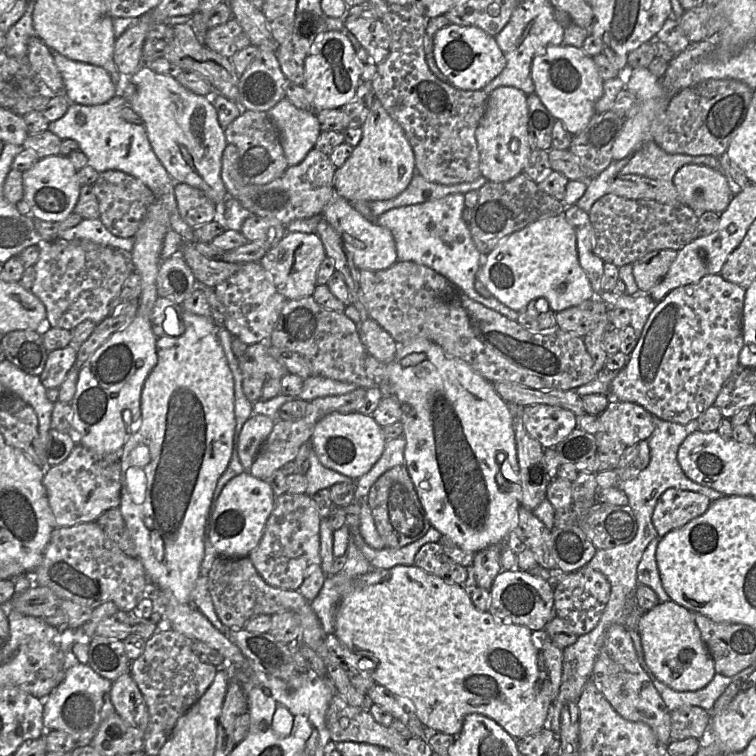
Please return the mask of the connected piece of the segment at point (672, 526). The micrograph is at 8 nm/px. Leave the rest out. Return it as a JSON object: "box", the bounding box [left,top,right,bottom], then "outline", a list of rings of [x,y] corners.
{"box":[652,488,712,538],"outline":[[[675,488],[667,489],[657,500],[652,522],[659,538],[681,528],[704,514],[712,501],[705,495]]]}

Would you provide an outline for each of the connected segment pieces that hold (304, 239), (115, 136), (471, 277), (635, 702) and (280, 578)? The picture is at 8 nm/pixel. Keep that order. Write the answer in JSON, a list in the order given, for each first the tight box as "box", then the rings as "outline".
[{"box":[259,232,326,300],"outline":[[[287,232],[259,263],[271,275],[279,293],[287,300],[296,300],[313,295],[317,286],[318,269],[326,257],[323,242],[318,234]]]},{"box":[48,95,194,260],"outline":[[[115,95],[108,102],[100,105],[81,105],[70,103],[66,113],[55,121],[49,122],[48,129],[61,140],[73,139],[79,144],[79,149],[86,155],[88,165],[101,173],[108,170],[118,170],[127,173],[144,183],[159,199],[170,218],[170,230],[166,234],[161,251],[161,259],[165,260],[174,254],[180,254],[184,241],[194,242],[193,230],[180,216],[174,194],[174,181],[166,171],[153,151],[146,129],[141,124],[133,124],[121,116],[127,100],[121,95]]]},{"box":[375,193,519,320],"outline":[[[455,193],[419,204],[390,209],[375,219],[389,229],[394,237],[397,260],[413,261],[427,266],[446,277],[461,288],[472,300],[517,320],[519,312],[512,310],[494,297],[485,297],[477,292],[475,281],[480,268],[480,252],[477,250],[470,231],[462,219],[465,194]]]},{"box":[592,624,671,746],"outline":[[[619,624],[610,626],[605,634],[605,639],[596,659],[592,680],[602,692],[611,706],[624,719],[632,722],[643,722],[650,726],[660,744],[667,746],[671,741],[671,716],[659,692],[656,690],[651,677],[641,665],[633,640],[629,631]]]},{"box":[248,493,321,590],"outline":[[[284,493],[275,497],[260,542],[248,555],[259,575],[270,586],[298,590],[311,567],[321,565],[319,509],[306,493]]]}]

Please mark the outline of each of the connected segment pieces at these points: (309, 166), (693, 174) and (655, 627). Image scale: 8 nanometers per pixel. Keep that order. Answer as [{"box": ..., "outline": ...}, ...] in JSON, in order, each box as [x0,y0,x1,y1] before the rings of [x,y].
[{"box":[221,143,336,226],"outline":[[[227,143],[222,154],[221,178],[229,197],[238,200],[252,214],[275,218],[287,226],[296,219],[308,219],[315,215],[322,215],[325,206],[334,197],[336,168],[327,154],[313,148],[299,164],[289,166],[281,177],[270,183],[247,184],[240,179],[237,172],[237,147]]]},{"box":[673,165,735,214],"outline":[[[703,165],[682,166],[676,172],[673,183],[681,203],[698,214],[705,211],[722,213],[735,196],[722,172]]]},{"box":[638,600,716,691],"outline":[[[668,600],[646,611],[639,620],[638,633],[646,667],[671,689],[697,691],[707,686],[716,674],[713,659],[701,638],[693,613],[679,604]]]}]

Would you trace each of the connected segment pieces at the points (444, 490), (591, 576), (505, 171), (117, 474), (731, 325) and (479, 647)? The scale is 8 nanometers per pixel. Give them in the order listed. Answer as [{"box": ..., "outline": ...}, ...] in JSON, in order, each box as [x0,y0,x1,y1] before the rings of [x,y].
[{"box":[365,338,522,571],"outline":[[[417,338],[409,344],[398,345],[397,353],[393,361],[383,363],[374,356],[368,354],[365,358],[365,368],[371,378],[389,378],[392,386],[395,386],[396,394],[402,406],[402,420],[406,447],[404,451],[405,466],[414,483],[419,500],[426,512],[431,526],[437,529],[442,536],[449,538],[462,550],[477,553],[485,548],[499,544],[501,545],[500,563],[502,570],[509,571],[517,568],[518,544],[515,540],[513,530],[517,525],[518,509],[522,506],[522,494],[520,486],[520,471],[516,452],[515,433],[512,419],[508,409],[508,403],[496,392],[493,383],[476,373],[466,362],[447,355],[435,342],[426,338]]]},{"box":[550,567,611,636],"outline":[[[583,567],[578,571],[562,576],[559,569],[550,571],[554,582],[554,615],[562,619],[578,636],[585,635],[595,628],[601,619],[610,597],[611,586],[599,571]]]},{"box":[476,86,532,182],"outline":[[[501,86],[488,97],[485,113],[476,129],[480,174],[487,181],[505,182],[523,172],[532,151],[528,134],[527,96],[521,90]]]},{"box":[43,443,121,527],"outline":[[[77,443],[68,458],[44,474],[43,485],[56,527],[71,527],[96,521],[121,501],[121,453],[98,454]]]},{"box":[610,274,746,424],"outline":[[[710,274],[702,277],[698,282],[687,284],[670,291],[649,315],[641,335],[637,341],[635,348],[629,355],[626,365],[617,372],[610,385],[610,400],[618,400],[621,402],[632,402],[639,404],[654,417],[658,417],[665,421],[675,422],[679,424],[687,424],[691,420],[697,419],[710,406],[712,406],[721,391],[724,383],[731,376],[733,371],[740,365],[739,353],[743,347],[743,306],[746,289],[729,282],[720,274]]]},{"box":[334,565,549,738],"outline":[[[414,565],[373,569],[354,580],[351,589],[340,602],[336,613],[334,635],[351,651],[376,661],[376,668],[373,673],[375,683],[386,687],[400,697],[409,699],[414,706],[417,717],[430,732],[443,732],[456,736],[462,730],[464,718],[471,713],[482,714],[493,719],[513,738],[535,733],[545,724],[549,706],[544,702],[540,691],[539,644],[535,638],[535,633],[525,626],[499,620],[488,611],[479,611],[473,605],[470,591],[464,585],[447,582]]]}]

